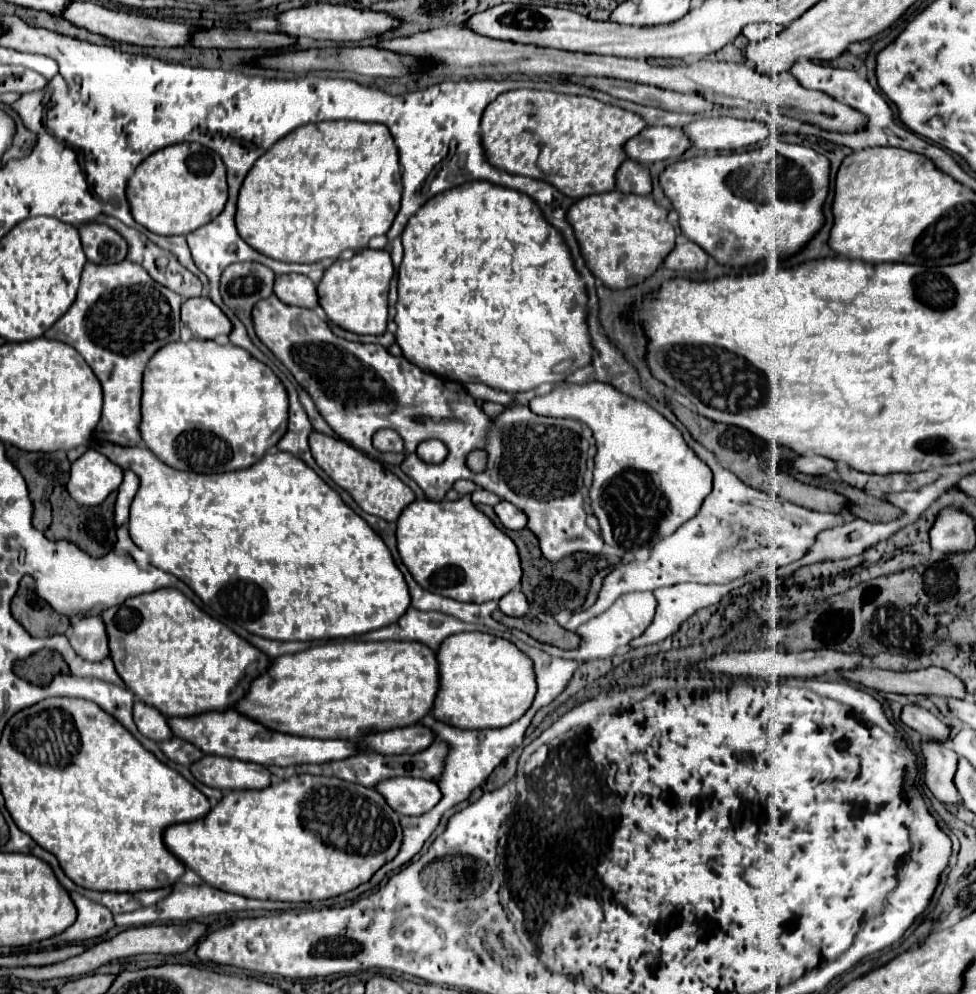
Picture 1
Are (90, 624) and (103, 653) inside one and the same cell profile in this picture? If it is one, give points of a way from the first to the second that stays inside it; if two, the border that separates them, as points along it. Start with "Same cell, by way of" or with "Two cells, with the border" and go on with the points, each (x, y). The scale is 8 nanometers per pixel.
Same cell, by way of (101, 639)

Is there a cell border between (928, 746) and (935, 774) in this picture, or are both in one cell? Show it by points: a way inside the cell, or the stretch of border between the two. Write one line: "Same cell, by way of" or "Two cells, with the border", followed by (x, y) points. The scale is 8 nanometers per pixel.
Same cell, by way of (936, 760)

